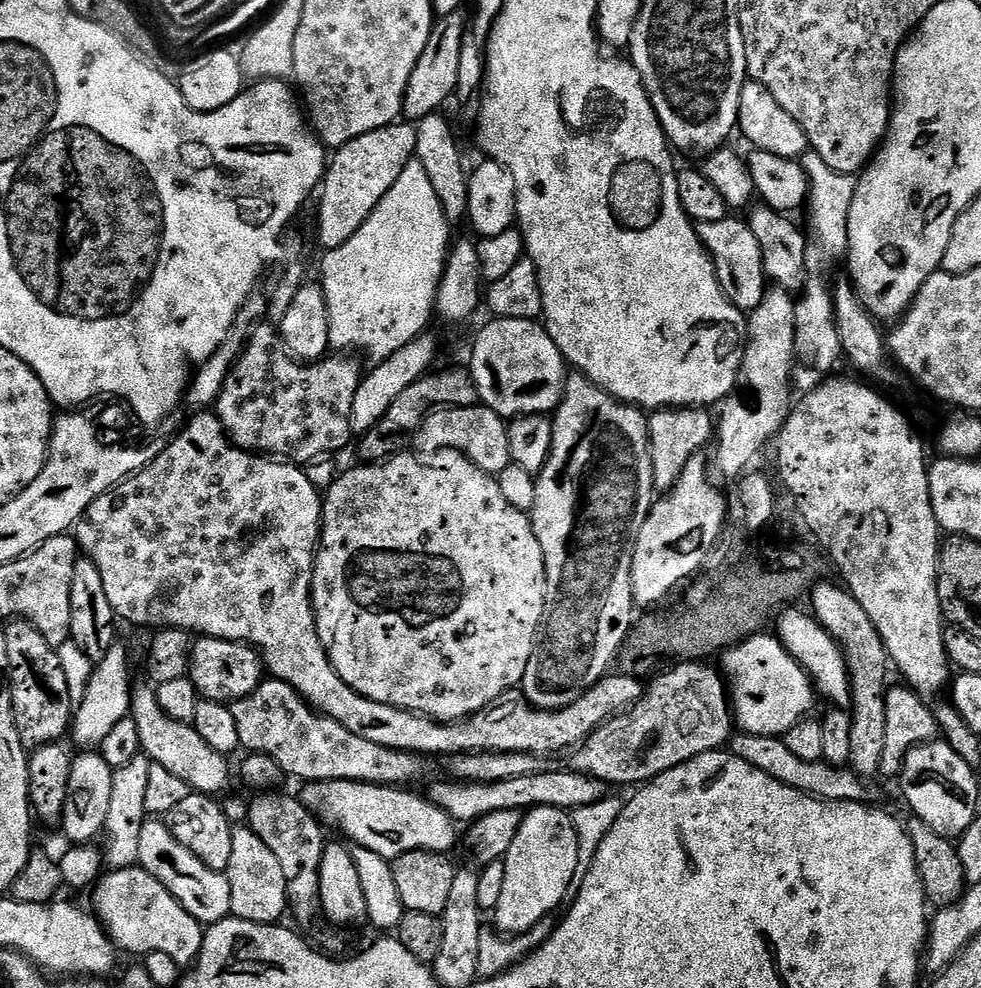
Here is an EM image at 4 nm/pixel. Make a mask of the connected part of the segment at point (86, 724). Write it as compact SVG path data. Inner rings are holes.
M120 642L112 644L106 657L97 661L93 667L86 694L77 703L70 725L70 738L80 748L96 748L105 740L106 735L114 730L118 722L127 719L131 711L130 660L127 650Z

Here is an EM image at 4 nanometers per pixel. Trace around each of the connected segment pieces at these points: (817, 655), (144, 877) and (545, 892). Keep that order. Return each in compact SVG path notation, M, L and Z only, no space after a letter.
M788 606L775 617L774 629L784 649L802 666L802 670L812 681L815 691L829 701L829 705L847 709L852 703L852 683L848 677L848 664L844 661L844 651L833 640L832 635L818 623L816 617L797 606Z
M133 866L105 871L96 880L90 894L92 894L91 911L121 953L129 952L137 958L149 956L151 952L167 954L181 968L191 967L199 959L205 933L203 925L200 925L192 915L187 914L185 908L145 868Z
M556 807L529 809L523 815L518 834L502 863L506 870L505 881L492 916L496 920L495 927L501 933L518 936L516 934L532 929L556 909L568 890L571 891L572 880L574 882L579 875L580 847L571 815Z

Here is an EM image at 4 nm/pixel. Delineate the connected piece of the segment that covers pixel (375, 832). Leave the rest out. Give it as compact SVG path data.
M322 780L305 783L301 788L304 789L298 792L299 800L313 815L325 825L340 828L345 841L353 840L355 847L382 854L389 862L407 852L448 854L456 844L454 821L431 800L403 792L403 787L363 784L357 780Z

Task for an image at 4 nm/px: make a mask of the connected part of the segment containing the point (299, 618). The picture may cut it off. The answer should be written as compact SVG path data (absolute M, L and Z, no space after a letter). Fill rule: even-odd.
M200 410L195 414L197 416L164 449L161 447L143 470L90 502L74 529L79 551L98 566L102 586L106 586L106 598L110 598L110 606L121 621L157 623L181 628L189 634L250 644L259 651L267 675L286 682L317 712L346 726L350 734L366 738L366 742L415 752L421 758L443 758L459 752L552 754L548 752L560 752L563 748L572 750L608 717L631 708L644 695L645 685L637 677L606 674L574 703L556 712L546 712L528 703L523 691L509 690L465 720L441 722L358 694L338 678L329 662L318 638L316 615L312 609L312 571L316 568L316 549L320 546L320 525L324 523L321 489L312 485L303 467L237 448L224 433L215 411ZM251 532L260 533L245 548L239 548L236 543Z

